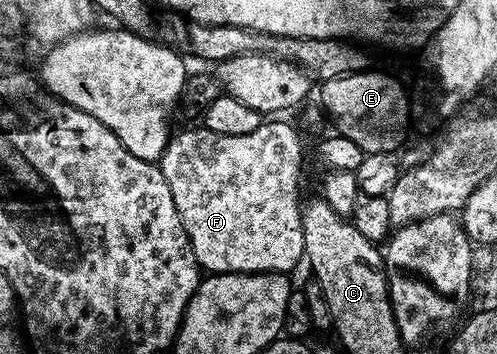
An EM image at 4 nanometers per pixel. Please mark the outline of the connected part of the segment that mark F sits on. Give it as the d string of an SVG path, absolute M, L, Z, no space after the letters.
M268 119L261 122L257 130L249 135L217 135L205 128L197 125L194 129L188 129L176 134L169 140L163 155L159 159L160 170L163 178L166 179L167 186L170 187L171 195L174 196L175 207L178 209L179 218L182 219L183 229L186 231L192 253L196 257L196 262L200 264L201 270L209 274L214 273L260 273L278 272L290 273L300 261L305 258L305 233L301 225L303 217L302 200L300 201L300 175L302 173L302 159L304 151L302 149L301 132L294 126L280 121L284 119Z

